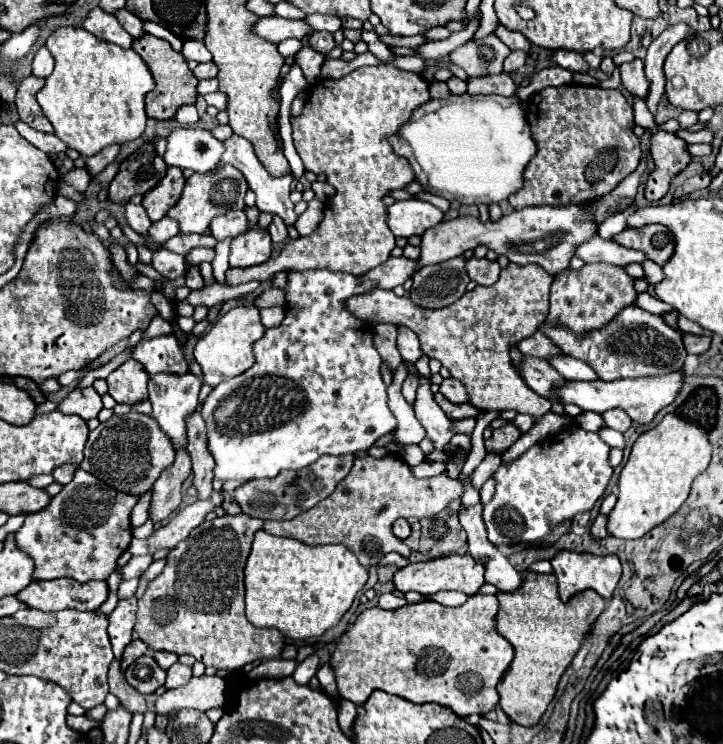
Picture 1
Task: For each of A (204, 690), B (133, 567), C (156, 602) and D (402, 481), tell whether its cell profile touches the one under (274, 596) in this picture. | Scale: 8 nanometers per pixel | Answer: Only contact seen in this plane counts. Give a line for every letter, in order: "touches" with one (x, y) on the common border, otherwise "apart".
A: apart
B: apart
C: touches (244, 594)
D: touches (318, 544)

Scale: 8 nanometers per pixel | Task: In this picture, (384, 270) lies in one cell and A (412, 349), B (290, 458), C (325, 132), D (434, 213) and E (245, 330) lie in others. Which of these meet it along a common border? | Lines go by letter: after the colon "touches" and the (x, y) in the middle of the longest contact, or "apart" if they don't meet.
A: apart
B: touches (371, 279)
C: touches (376, 266)
D: apart
E: apart

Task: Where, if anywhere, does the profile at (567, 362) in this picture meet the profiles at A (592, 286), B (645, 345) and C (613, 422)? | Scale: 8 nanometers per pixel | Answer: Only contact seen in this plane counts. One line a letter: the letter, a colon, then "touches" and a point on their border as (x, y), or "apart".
A: apart
B: touches (585, 362)
C: apart

